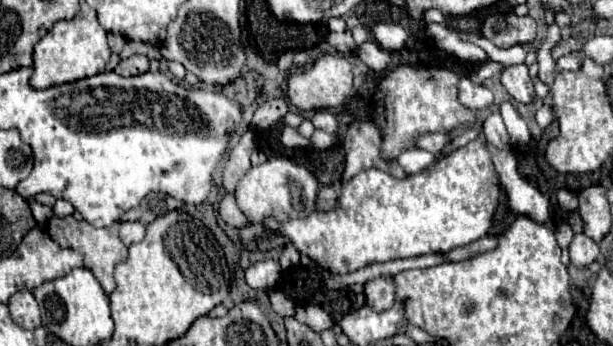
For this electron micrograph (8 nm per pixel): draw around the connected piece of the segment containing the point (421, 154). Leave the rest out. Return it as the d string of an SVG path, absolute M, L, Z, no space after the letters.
M409 149L409 151L403 151L397 161L405 169L407 175L413 175L413 173L427 169L435 161L435 157L423 149Z

